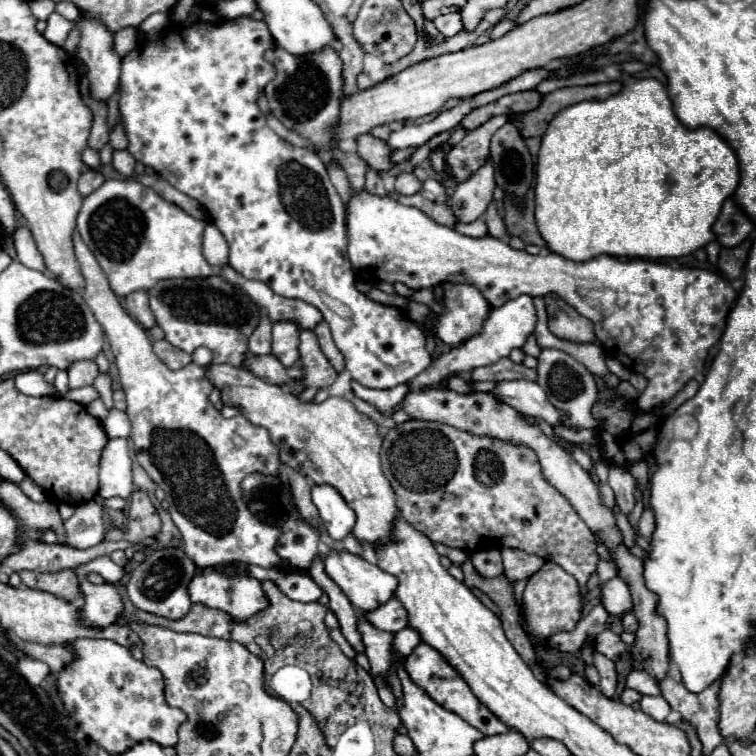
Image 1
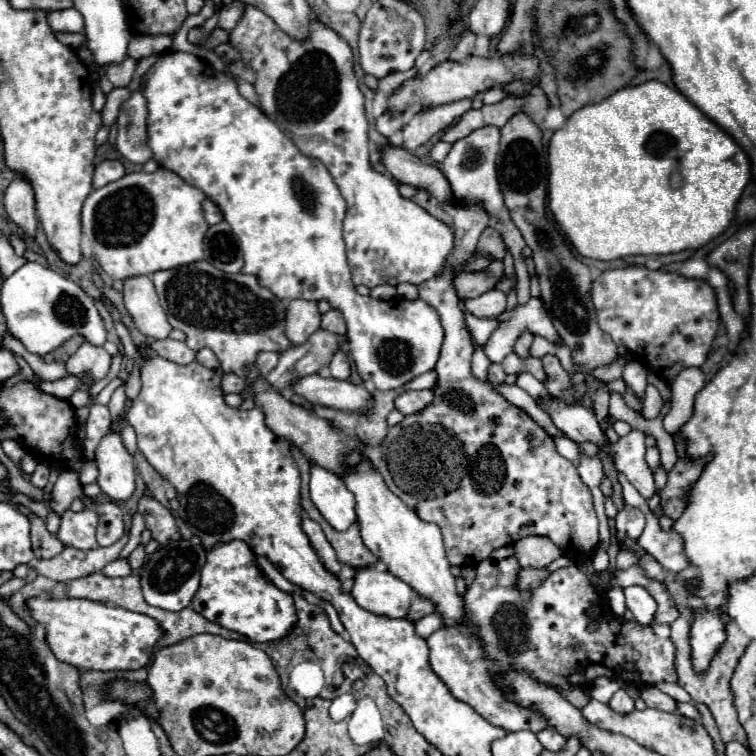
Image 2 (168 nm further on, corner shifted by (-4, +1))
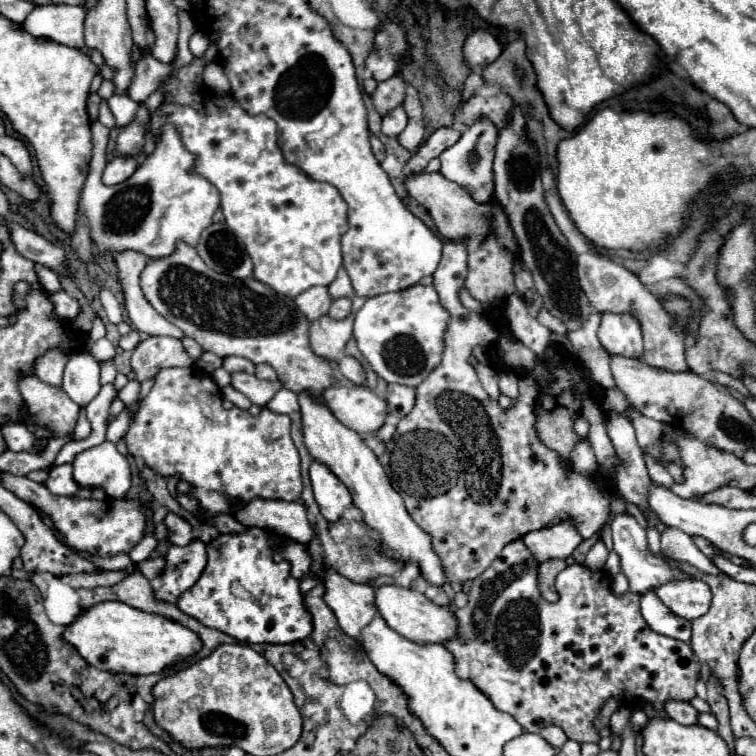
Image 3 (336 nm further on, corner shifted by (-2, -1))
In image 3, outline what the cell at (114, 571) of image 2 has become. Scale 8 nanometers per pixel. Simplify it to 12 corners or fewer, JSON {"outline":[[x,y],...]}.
{"outline":[[152,534],[144,536],[132,550],[134,564],[146,560],[156,548]]}

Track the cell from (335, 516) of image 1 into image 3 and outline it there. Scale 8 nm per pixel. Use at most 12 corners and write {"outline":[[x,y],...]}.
{"outline":[[320,462],[310,480],[322,516],[338,522],[352,506],[348,488]]}

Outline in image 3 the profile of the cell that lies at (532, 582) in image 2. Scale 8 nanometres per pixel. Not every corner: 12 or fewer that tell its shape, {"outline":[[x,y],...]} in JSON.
{"outline":[[548,560],[538,568],[538,590],[548,602],[556,602],[554,578],[564,560]]}

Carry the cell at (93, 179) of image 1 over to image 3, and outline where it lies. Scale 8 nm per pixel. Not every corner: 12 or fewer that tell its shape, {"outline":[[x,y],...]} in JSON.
{"outline":[[114,158],[106,164],[102,182],[112,186],[136,170],[134,158]]}

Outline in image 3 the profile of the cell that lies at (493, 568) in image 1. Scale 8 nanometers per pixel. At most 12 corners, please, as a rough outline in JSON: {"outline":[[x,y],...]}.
{"outline":[[506,544],[442,642],[526,732],[600,740],[612,696],[696,696],[690,646]]}

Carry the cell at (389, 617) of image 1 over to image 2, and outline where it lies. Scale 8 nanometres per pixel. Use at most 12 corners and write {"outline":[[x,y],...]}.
{"outline":[[414,594],[408,620],[420,618],[436,612],[434,602]]}

